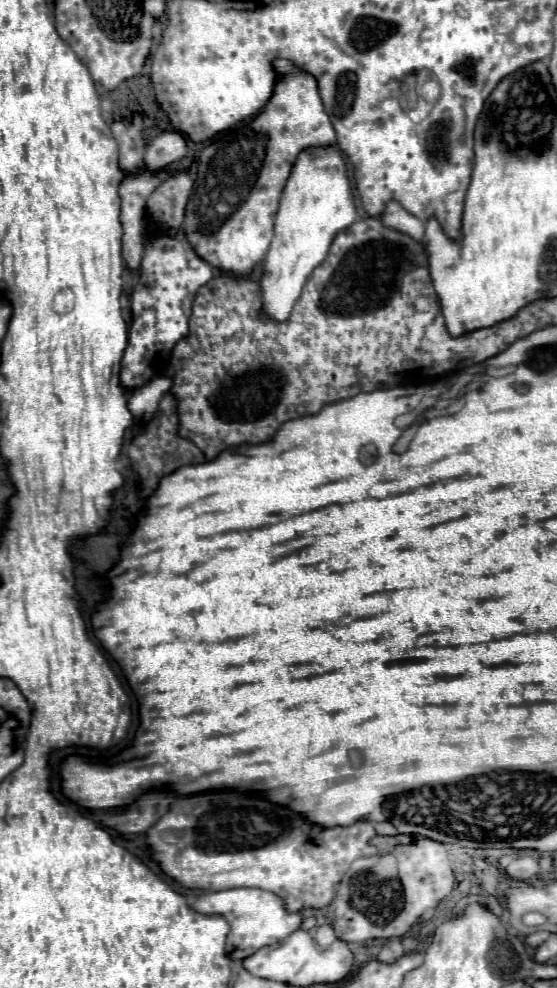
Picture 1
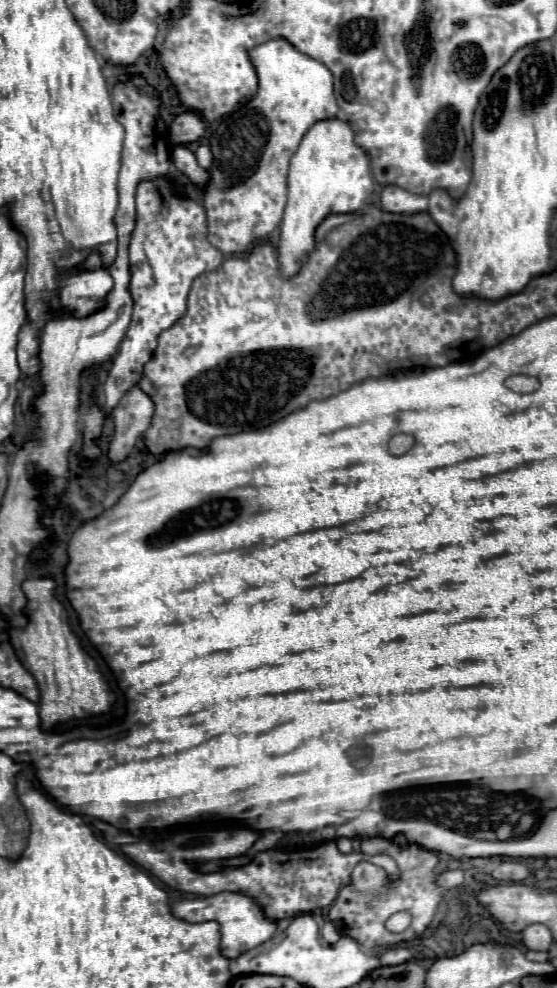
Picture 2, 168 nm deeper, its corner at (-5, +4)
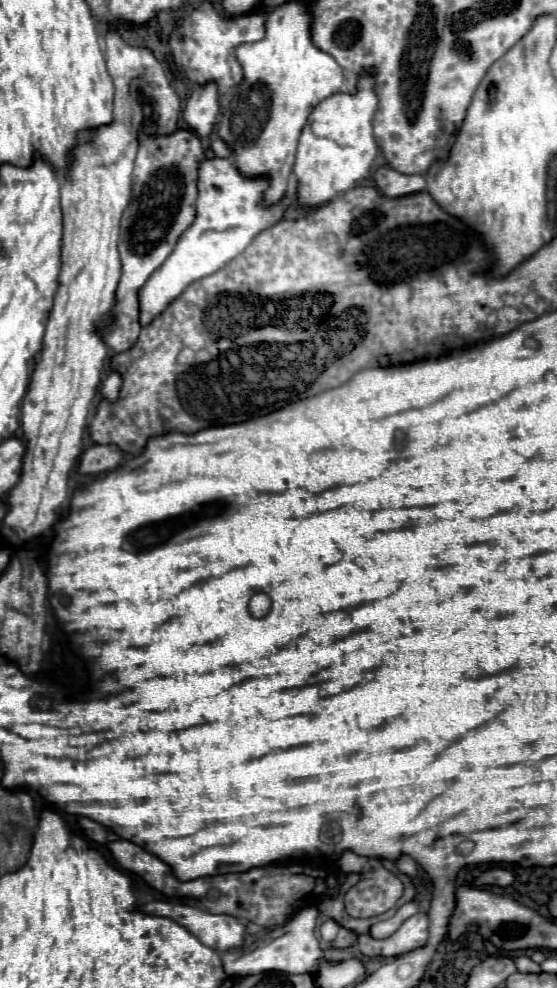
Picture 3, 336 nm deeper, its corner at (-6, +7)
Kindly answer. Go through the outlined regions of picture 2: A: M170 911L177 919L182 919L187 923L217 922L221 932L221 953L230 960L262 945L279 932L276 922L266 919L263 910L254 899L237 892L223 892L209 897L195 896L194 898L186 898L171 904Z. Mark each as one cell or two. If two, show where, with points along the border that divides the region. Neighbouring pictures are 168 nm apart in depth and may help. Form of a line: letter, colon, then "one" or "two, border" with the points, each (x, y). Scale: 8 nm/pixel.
A: one

